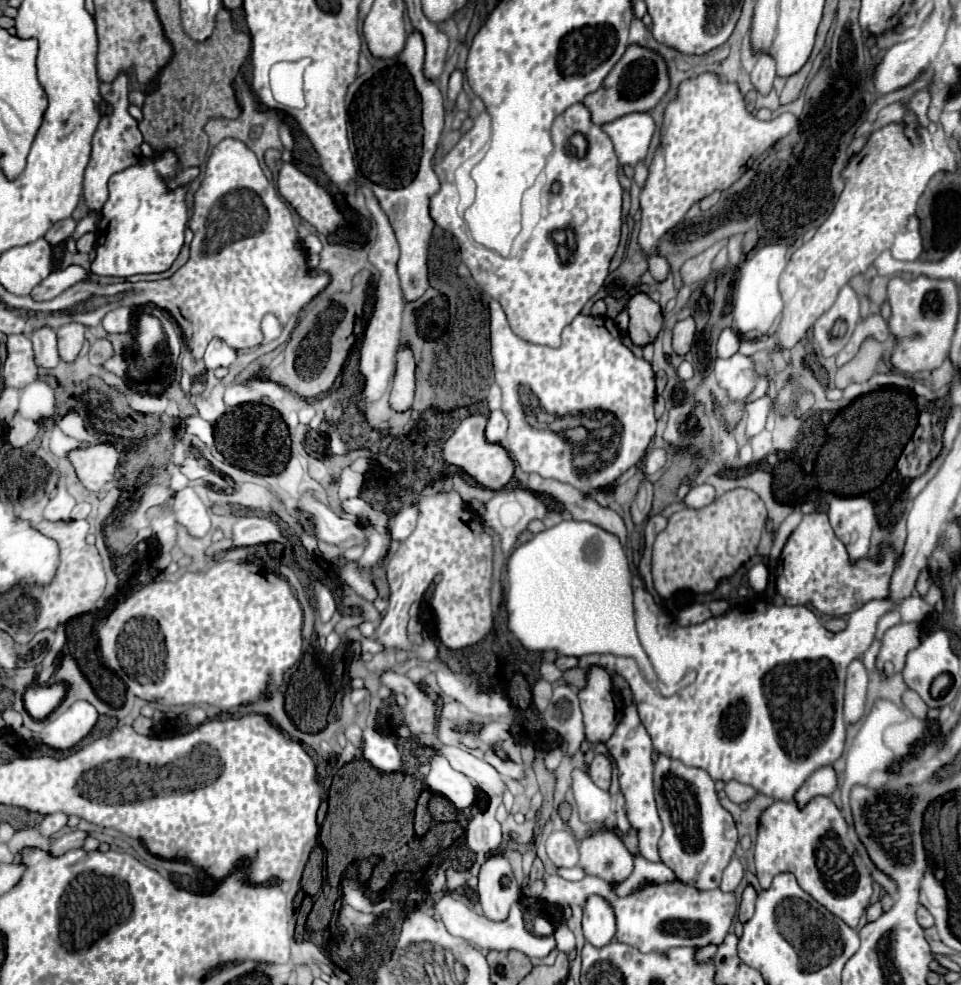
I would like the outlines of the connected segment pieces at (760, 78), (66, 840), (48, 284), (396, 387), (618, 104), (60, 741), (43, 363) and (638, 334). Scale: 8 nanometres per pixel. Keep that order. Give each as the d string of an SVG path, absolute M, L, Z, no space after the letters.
M770 55L758 57L758 63L752 71L752 85L760 95L768 95L772 91L772 83L776 79L776 67Z
M74 829L74 831L70 831L70 833L58 837L56 843L54 843L48 851L50 851L52 855L62 855L62 853L66 853L66 851L70 851L70 849L78 849L78 847L82 847L84 841L86 841L86 837L88 837L86 831Z
M68 265L66 269L52 271L30 295L36 301L48 301L48 299L54 299L62 291L66 291L68 287L72 287L84 279L94 279L94 275L80 265Z
M408 345L398 347L396 355L396 375L390 393L390 407L398 413L410 411L416 391L416 359Z
M630 45L622 55L622 59L608 73L602 87L584 97L582 103L588 107L592 121L596 125L604 125L634 111L650 111L666 91L668 91L668 71L664 59L650 49Z
M76 701L66 713L56 717L38 735L38 743L58 751L66 751L80 743L98 719L98 711L88 701Z
M42 327L30 335L30 341L34 345L34 359L38 367L52 369L60 363L58 349L56 349L56 333L50 327Z
M638 293L628 303L630 313L630 339L634 345L644 347L648 343L654 343L662 325L662 309L658 303L654 303L648 295Z

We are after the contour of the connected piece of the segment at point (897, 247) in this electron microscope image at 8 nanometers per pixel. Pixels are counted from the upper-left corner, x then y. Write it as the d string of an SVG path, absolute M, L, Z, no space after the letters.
M916 231L900 233L900 235L896 235L890 251L900 261L914 261L914 259L918 259L918 255L922 251L922 239Z

